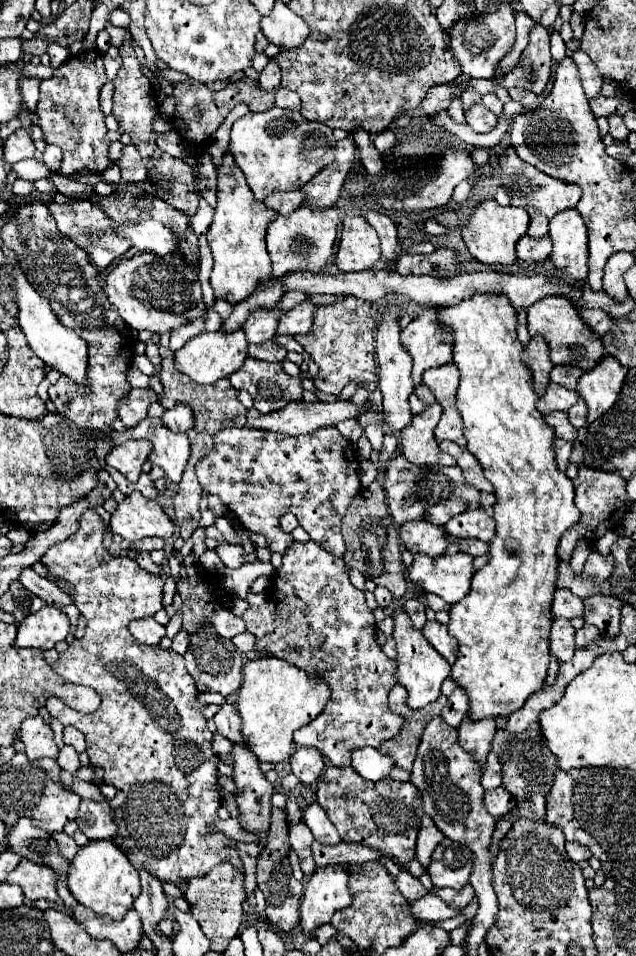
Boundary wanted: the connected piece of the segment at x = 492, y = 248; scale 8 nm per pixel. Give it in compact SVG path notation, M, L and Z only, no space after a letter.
M485 200L479 204L477 212L469 218L467 226L463 228L463 240L469 248L471 256L485 264L503 264L511 266L517 260L515 244L521 236L527 234L529 228L529 214L523 208L503 208L495 200Z

